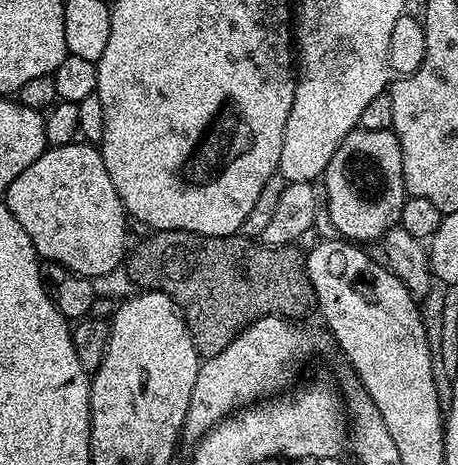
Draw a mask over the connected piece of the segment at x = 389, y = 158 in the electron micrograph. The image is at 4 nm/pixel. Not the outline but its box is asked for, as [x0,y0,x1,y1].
[324,127,408,242]

